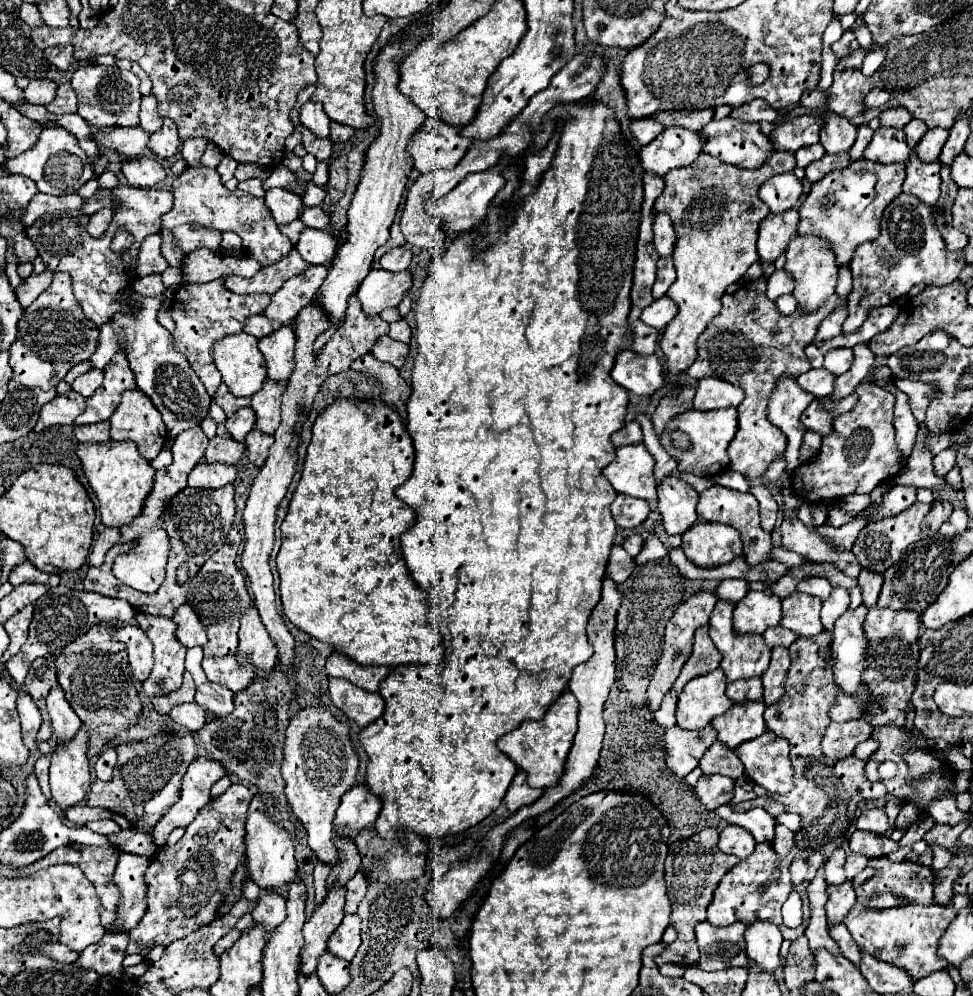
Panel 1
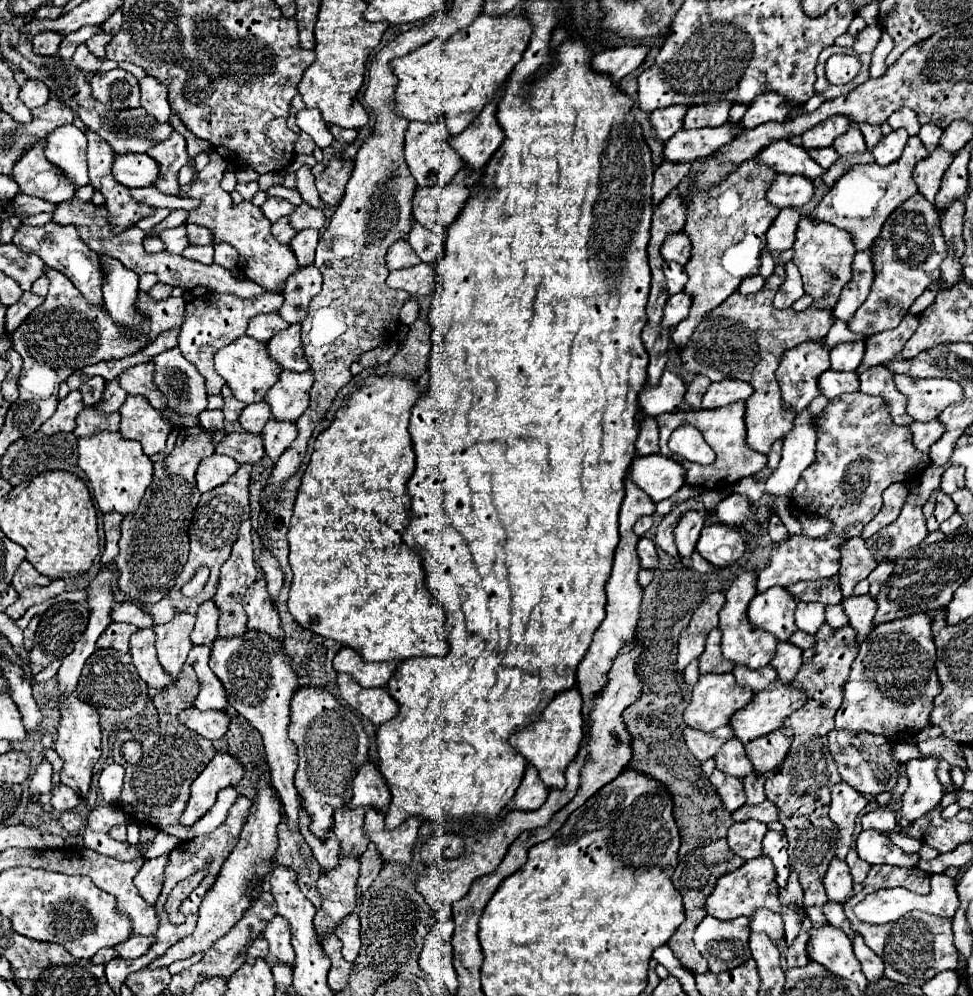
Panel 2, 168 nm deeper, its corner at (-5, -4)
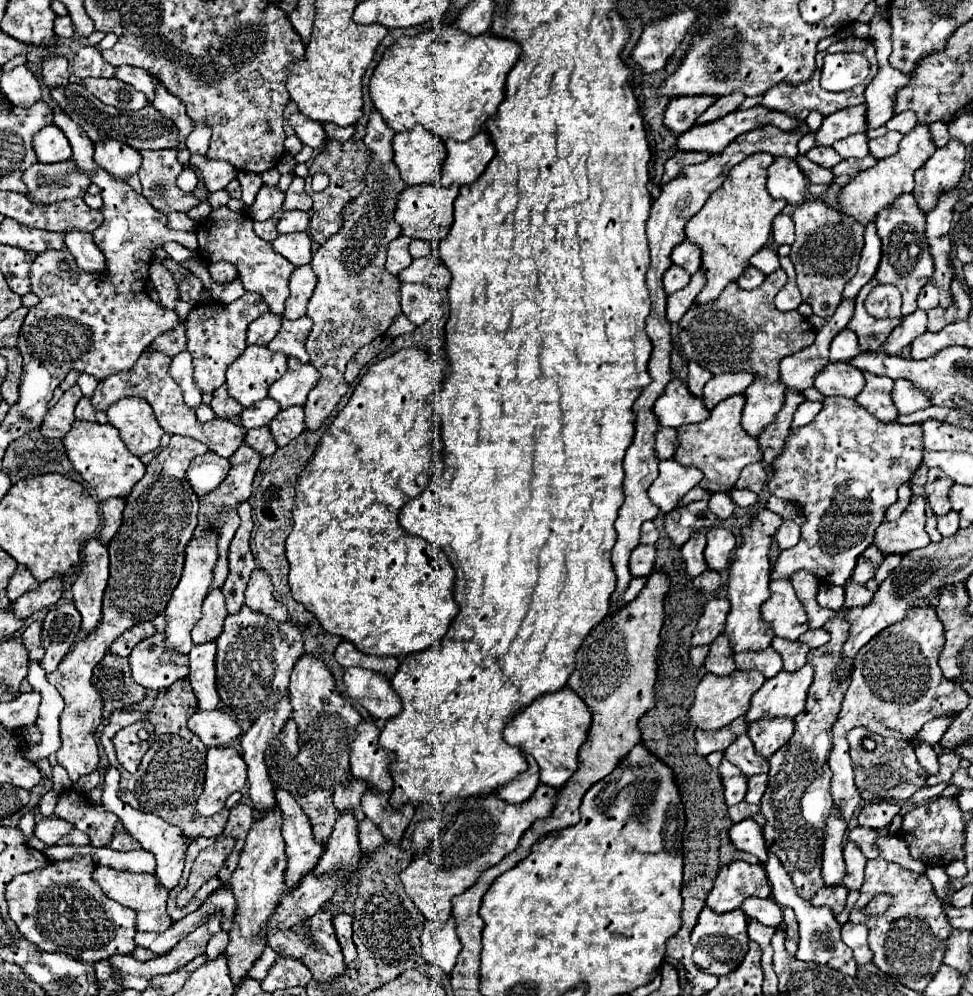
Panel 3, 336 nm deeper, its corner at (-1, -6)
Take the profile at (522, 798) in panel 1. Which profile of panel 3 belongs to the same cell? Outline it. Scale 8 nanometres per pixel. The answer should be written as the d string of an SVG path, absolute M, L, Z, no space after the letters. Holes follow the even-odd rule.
M527 755L527 763L529 763L529 769L523 775L519 775L515 783L509 783L497 791L499 799L519 805L519 803L525 803L535 793L535 789L539 787L539 767L531 755Z

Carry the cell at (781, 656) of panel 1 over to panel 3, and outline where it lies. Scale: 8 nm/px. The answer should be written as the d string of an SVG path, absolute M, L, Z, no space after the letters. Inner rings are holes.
M775 637L771 647L781 655L783 659L783 671L797 671L807 663L807 653L809 647L805 647L805 643L799 641L787 641L781 637Z

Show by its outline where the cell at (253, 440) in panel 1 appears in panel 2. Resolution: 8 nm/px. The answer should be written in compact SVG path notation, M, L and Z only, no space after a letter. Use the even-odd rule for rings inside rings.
M269 419L263 427L263 441L265 441L265 453L271 459L281 457L281 453L293 443L297 437L297 425L295 421L275 421Z

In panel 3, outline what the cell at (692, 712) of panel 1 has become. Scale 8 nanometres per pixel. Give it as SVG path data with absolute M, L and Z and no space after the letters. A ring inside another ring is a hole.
M733 671L727 677L715 677L715 675L707 673L701 679L701 683L697 685L697 689L695 689L695 699L693 699L693 705L689 709L689 717L703 731L717 731L717 729L729 725L733 719L747 713L753 693L763 683L765 683L765 677L761 673L757 673L757 671L753 671L753 673Z

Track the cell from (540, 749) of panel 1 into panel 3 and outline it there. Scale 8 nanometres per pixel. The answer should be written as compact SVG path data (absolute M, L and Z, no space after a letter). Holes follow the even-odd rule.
M569 687L557 693L539 695L529 707L525 707L511 723L505 727L503 737L509 745L521 749L535 757L541 769L541 783L561 789L577 769L577 751L587 739L591 723L591 713L585 707L583 699Z

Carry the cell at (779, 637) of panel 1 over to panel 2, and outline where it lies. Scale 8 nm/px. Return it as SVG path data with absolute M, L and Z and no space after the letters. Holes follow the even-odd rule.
M797 631L797 633L793 633L789 641L791 641L793 645L801 647L801 649L809 649L809 647L815 645L815 637L809 635L809 633L805 633L805 631Z

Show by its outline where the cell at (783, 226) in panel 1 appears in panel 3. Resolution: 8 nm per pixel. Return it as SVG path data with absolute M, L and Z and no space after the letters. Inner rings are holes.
M779 213L773 219L773 239L775 243L793 243L795 241L795 225L793 219L785 213Z

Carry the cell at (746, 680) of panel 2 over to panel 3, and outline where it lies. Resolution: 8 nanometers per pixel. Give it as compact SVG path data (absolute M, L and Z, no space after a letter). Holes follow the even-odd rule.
M771 647L765 651L759 651L759 653L753 653L753 651L737 653L735 665L739 671L759 671L765 679L775 677L783 667L781 657Z

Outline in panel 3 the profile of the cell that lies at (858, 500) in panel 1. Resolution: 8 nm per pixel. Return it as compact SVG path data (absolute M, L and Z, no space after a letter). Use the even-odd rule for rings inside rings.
M869 545L869 547L865 549L865 553L859 555L857 565L855 565L853 573L851 573L851 581L865 585L865 583L875 575L877 567L881 565L881 559L883 559L881 551L877 551L875 545Z

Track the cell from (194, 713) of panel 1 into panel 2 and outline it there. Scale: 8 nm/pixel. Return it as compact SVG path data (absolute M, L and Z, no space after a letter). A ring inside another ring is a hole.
M189 707L179 715L179 721L199 735L215 741L227 733L231 719L225 711L199 711L195 707Z

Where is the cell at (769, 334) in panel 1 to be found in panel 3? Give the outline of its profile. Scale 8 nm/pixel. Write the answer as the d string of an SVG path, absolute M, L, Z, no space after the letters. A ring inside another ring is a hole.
M780 268L767 275L765 281L753 291L741 291L737 283L733 283L725 287L713 303L693 305L679 321L679 343L687 361L701 363L701 367L713 375L727 371L753 373L755 379L745 393L747 403L741 417L741 425L751 437L759 437L761 431L775 421L785 403L785 387L781 387L777 375L779 359L807 347L815 339L813 325L807 317L801 317L797 311L781 313L775 309L773 297L786 282L787 275Z

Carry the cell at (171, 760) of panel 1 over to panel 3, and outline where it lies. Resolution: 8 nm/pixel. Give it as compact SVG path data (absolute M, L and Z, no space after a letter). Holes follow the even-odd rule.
M189 677L175 681L169 689L161 691L155 699L155 707L151 713L143 715L153 727L155 727L155 741L145 753L145 759L141 761L141 767L131 775L127 769L123 769L115 759L115 747L113 737L119 729L127 727L127 717L141 717L141 713L127 713L127 711L115 711L109 717L109 723L105 725L101 733L101 743L105 747L105 753L109 757L109 763L121 771L121 785L119 785L119 799L127 805L131 805L137 811L153 813L161 817L163 821L179 827L187 839L195 839L197 835L203 837L219 837L225 829L229 811L219 811L211 817L211 821L205 821L193 811L193 803L203 791L203 779L205 779L205 755L207 747L201 743L201 739L187 729L187 719L197 711L197 699L191 687Z

